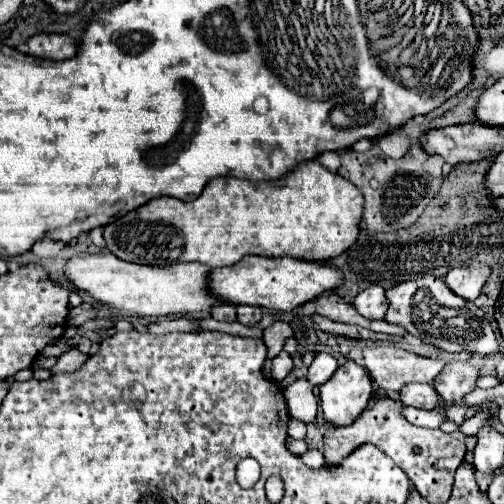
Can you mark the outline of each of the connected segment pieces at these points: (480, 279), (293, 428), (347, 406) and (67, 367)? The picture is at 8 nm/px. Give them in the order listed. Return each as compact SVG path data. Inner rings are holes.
M473 264L469 268L453 268L445 276L445 284L457 296L473 302L481 294L481 288L487 282L489 274L491 270L485 264Z
M289 418L289 430L287 430L289 436L293 438L305 438L306 437L306 424L297 420L297 418Z
M347 360L319 388L325 420L335 426L353 424L353 420L367 408L371 392L373 382L369 372L353 360Z
M77 348L65 352L63 356L57 358L55 366L51 368L51 374L61 374L61 372L75 372L77 368L81 368L81 364L85 362L85 354L81 354Z

